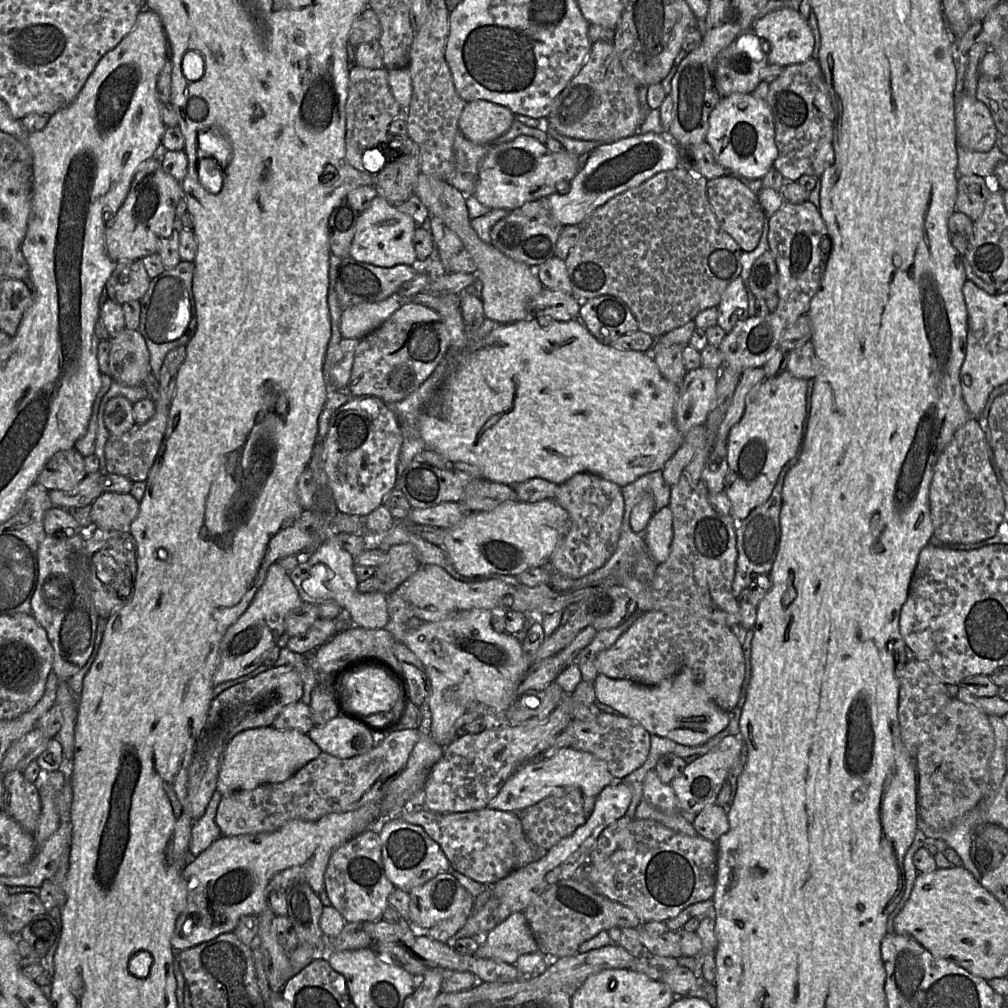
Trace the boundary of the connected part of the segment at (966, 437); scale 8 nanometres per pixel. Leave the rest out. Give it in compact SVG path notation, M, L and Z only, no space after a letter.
M970 417L940 454L929 490L933 536L943 543L976 543L993 537L1004 521L1005 500L987 454L987 440L975 417Z

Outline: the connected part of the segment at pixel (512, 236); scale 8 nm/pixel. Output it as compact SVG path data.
M547 197L527 202L522 207L509 211L508 215L499 220L491 229L491 244L507 257L531 267L538 267L556 256L556 244L564 225L560 224L552 214Z

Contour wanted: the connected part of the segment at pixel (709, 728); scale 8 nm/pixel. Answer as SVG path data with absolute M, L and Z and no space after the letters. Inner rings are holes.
M682 670L654 686L643 686L626 679L598 674L596 698L627 718L637 721L650 734L668 738L685 746L700 746L725 729L729 713L720 709L698 684L691 670Z

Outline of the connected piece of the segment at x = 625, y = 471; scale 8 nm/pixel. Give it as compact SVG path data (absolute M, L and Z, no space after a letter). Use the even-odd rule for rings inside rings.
M531 315L524 320L500 324L479 340L469 340L462 347L450 347L443 360L446 360L443 381L419 416L420 436L426 444L426 449L431 449L452 462L478 467L480 476L489 481L516 485L533 478L543 478L560 485L573 475L586 472L598 475L622 488L645 474L662 470L684 442L685 436L677 429L674 418L679 385L663 377L649 352L620 350L599 341L579 319L557 321L551 317Z

